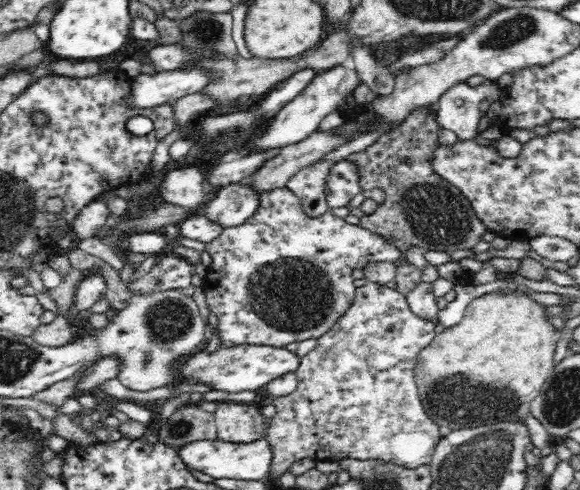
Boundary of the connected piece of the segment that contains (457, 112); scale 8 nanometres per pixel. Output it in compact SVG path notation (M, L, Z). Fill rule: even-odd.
M456 81L449 89L444 91L444 94L436 102L437 113L435 121L439 128L447 128L457 134L460 140L474 139L480 128L480 120L485 116L485 113L478 109L478 104L484 99L494 102L503 97L501 88L495 81L486 81L479 86L470 86L466 81Z

